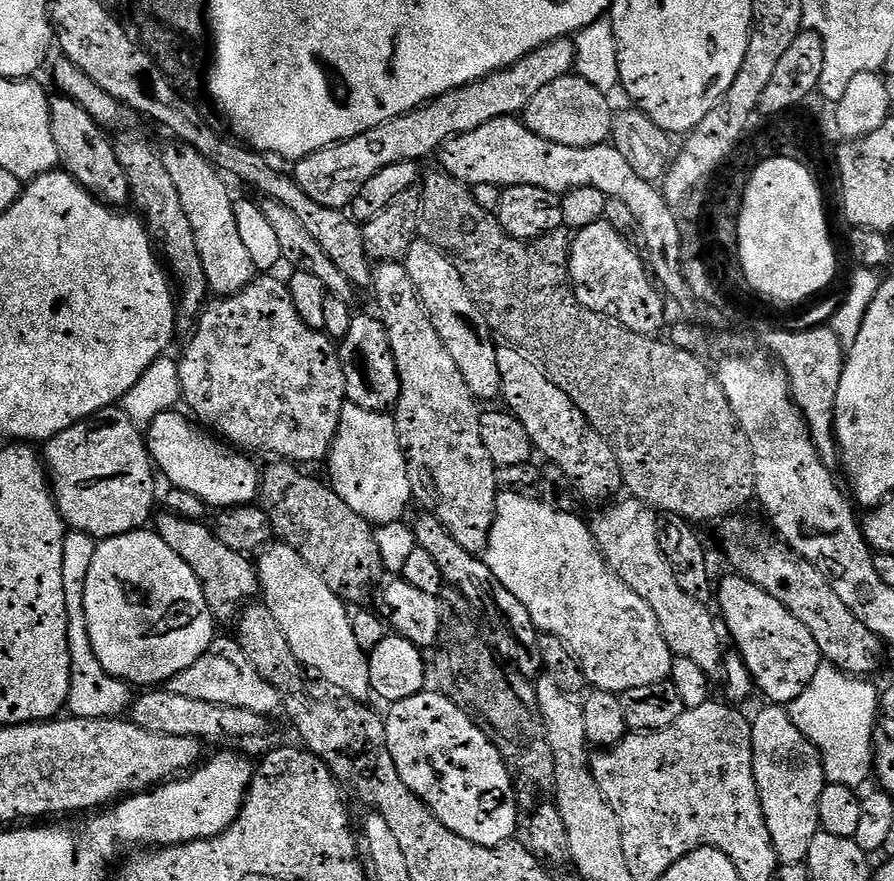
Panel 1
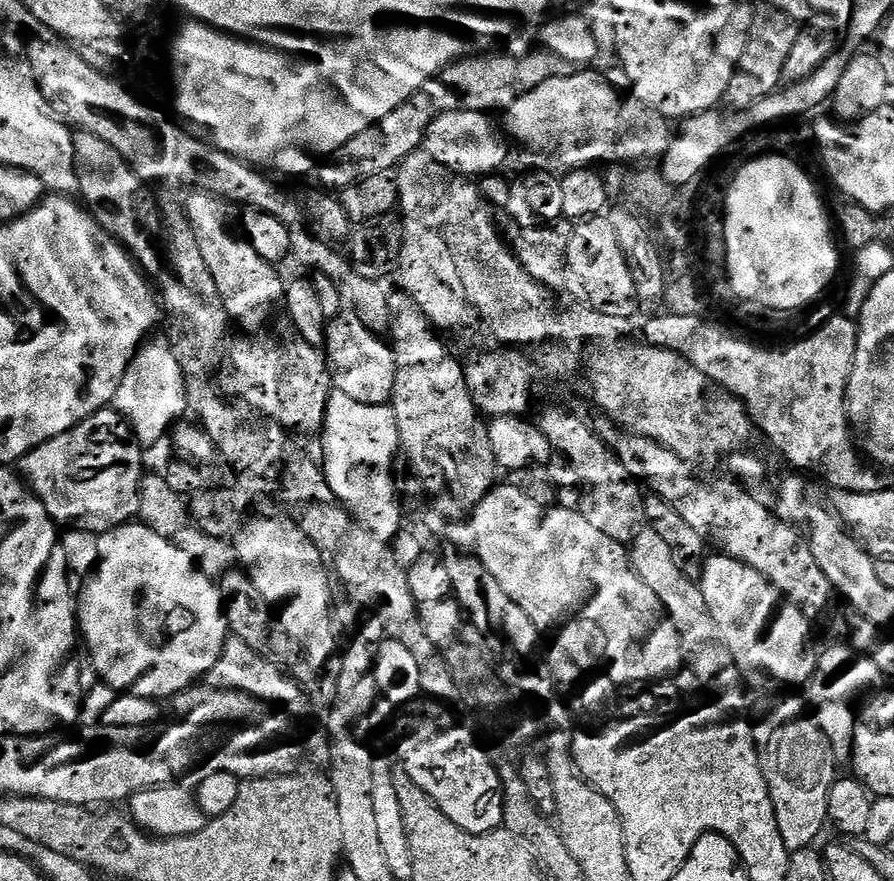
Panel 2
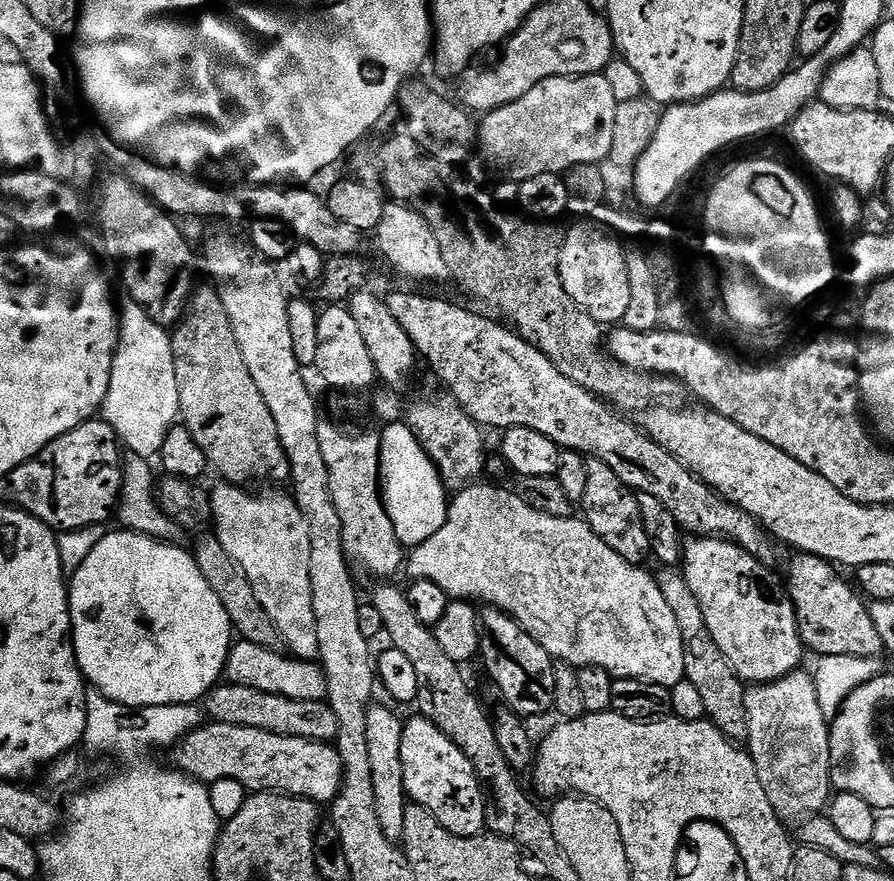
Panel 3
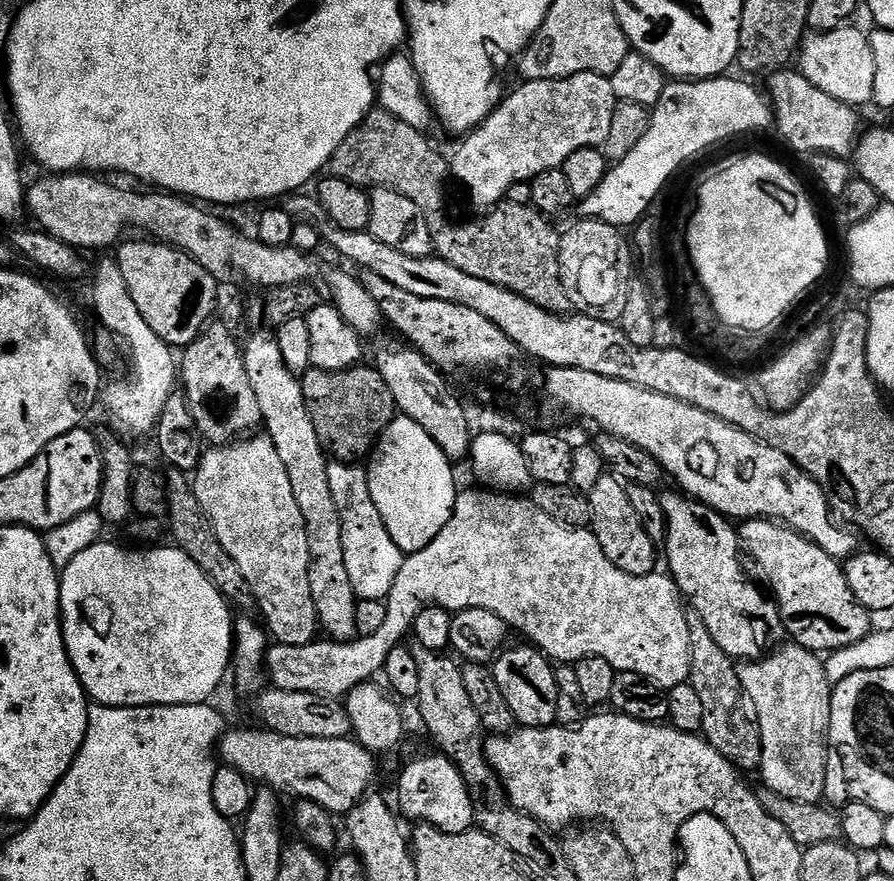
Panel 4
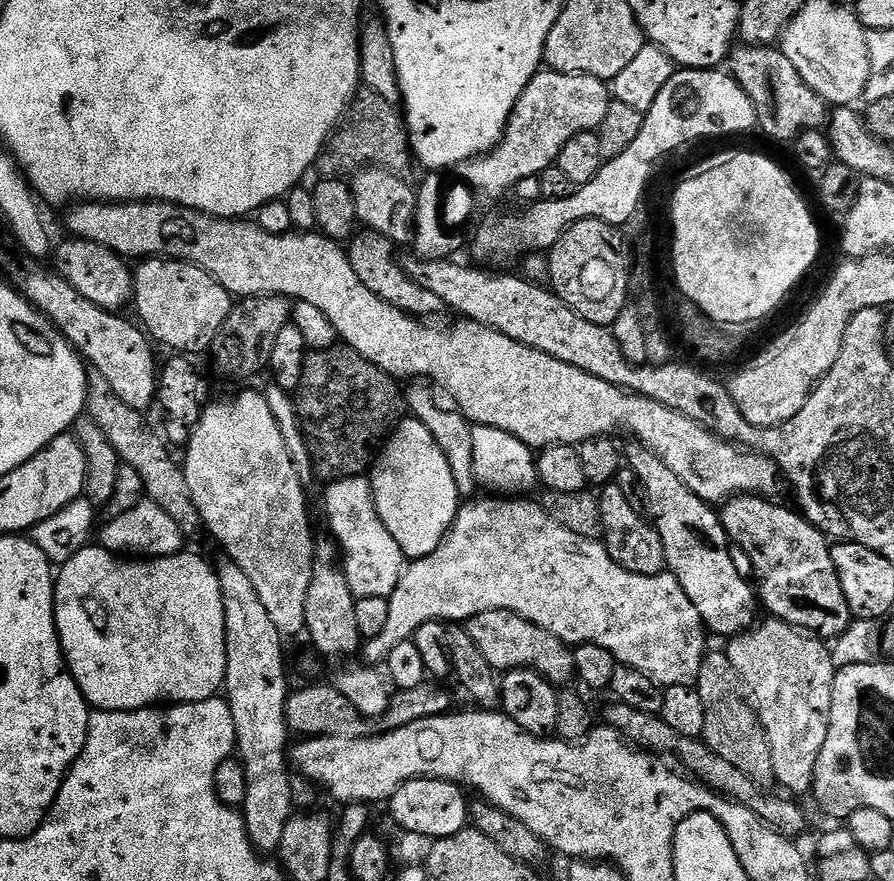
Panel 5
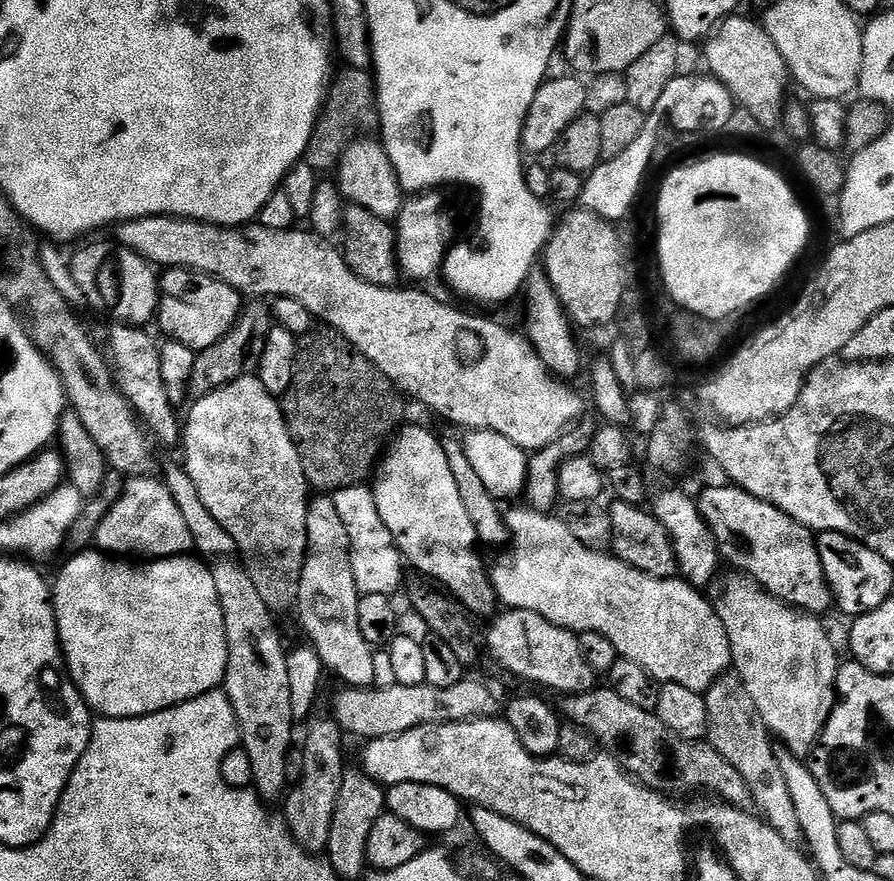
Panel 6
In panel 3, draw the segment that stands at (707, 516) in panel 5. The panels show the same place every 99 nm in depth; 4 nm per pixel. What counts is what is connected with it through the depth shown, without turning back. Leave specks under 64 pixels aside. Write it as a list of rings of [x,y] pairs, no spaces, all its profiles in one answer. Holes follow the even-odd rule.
[[[701,536],[685,543],[682,571],[690,590],[694,590],[694,598],[698,598],[698,606],[702,606],[702,618],[706,618],[706,630],[710,630],[710,638],[718,642],[718,650],[722,650],[741,680],[749,685],[771,684],[801,667],[800,659],[806,656],[806,649],[800,641],[796,611],[781,577],[779,580],[769,565],[761,564],[755,556],[731,540]]]

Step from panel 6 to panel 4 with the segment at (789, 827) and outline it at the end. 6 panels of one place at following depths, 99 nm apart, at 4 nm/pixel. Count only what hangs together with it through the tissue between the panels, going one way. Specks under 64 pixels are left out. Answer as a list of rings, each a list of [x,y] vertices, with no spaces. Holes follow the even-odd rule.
[[[688,612],[688,625],[692,647],[690,682],[694,690],[698,690],[698,699],[706,709],[702,735],[710,742],[710,746],[714,746],[714,750],[718,750],[718,754],[722,754],[722,758],[729,760],[741,773],[755,773],[762,762],[762,738],[746,707],[746,697],[736,673],[737,661],[728,656],[726,650],[722,650],[722,646],[714,642],[714,638],[710,638],[706,622],[702,622],[702,618],[698,618],[696,612]]]

